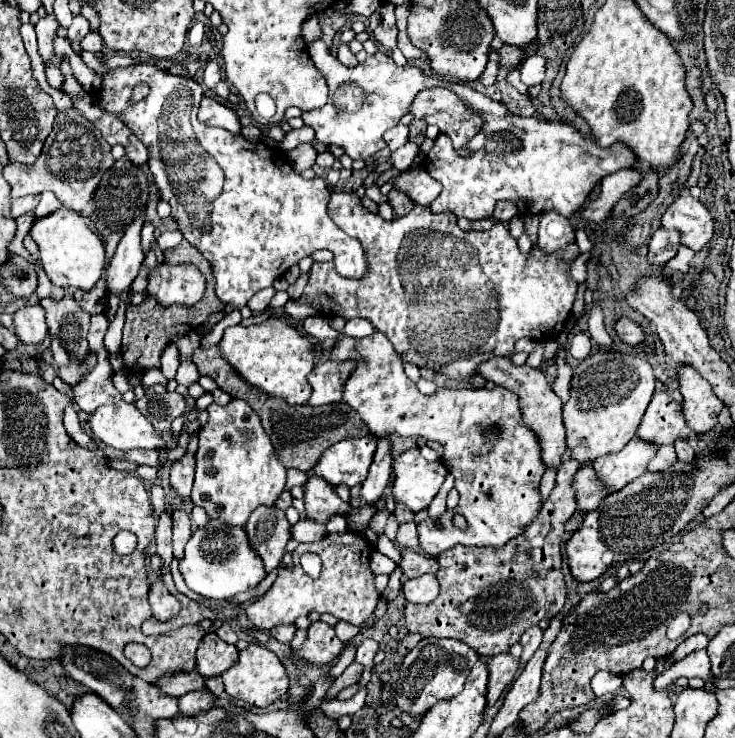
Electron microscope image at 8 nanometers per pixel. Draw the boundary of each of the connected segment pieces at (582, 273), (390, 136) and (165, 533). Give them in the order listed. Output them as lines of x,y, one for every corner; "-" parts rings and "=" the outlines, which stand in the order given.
591,252
579,255
569,268
570,276
580,285
587,279
587,263
591,258
=
396,125
390,131
384,133
384,141
390,147
390,151
396,151
398,147
402,147
408,141
408,127
406,125
=
164,511
156,527
156,551
162,559
162,567
170,567
172,561
172,515

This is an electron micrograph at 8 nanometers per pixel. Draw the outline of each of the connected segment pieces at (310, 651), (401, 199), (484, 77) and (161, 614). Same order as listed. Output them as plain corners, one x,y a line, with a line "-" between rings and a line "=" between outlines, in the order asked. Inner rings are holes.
316,621
308,629
308,639
298,649
298,657
312,661
316,665
330,663
340,655
344,643
334,635
334,629
322,621
=
394,189
388,193
388,203
392,205
396,217
404,217
404,215
414,207
414,203
412,203
404,193
394,191
=
491,49
486,68
479,79
484,86
490,86
495,82
497,75
498,55
496,55
496,51
494,51
494,49
=
156,581
150,587
150,605
158,621
168,621
180,613
180,601
166,589
162,581

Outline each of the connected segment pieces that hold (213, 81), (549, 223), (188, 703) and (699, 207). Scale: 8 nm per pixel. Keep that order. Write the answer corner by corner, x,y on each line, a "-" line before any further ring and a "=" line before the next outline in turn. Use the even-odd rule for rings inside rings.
210,61
203,74
203,83
210,89
222,80
222,73
219,65
215,61
=
544,213
540,215
540,229
538,229
538,241
534,245
534,249
544,249
546,253
558,251
558,249
566,249
568,245
576,243
574,237
574,227
572,223
558,215
558,213
=
192,691
178,699
178,707
182,715
198,715
200,711
208,711
212,707
212,695
208,691
=
692,195
678,197
662,215
664,229
676,229
682,233
680,243
700,251
714,235
714,221
706,207

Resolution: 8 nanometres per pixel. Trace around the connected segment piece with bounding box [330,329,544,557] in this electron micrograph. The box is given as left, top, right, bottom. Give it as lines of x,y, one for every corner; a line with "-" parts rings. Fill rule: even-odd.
374,329
372,335
356,339
338,335
330,361
356,361
348,381
344,383
342,401
350,405
362,421
368,425
374,437
402,435
402,437
424,437
438,439
444,447
442,461
456,479
460,503
448,509
438,525
418,525
420,545
428,555
438,557
442,551
454,545
490,545
502,547
512,537
520,535
524,527
540,511
540,479
544,475
544,463
540,463
538,439
524,425
518,397
504,387
488,389
438,389
432,397
418,391
402,367
400,357
390,345
388,337
-
488,425
502,429
496,441
484,443
482,431
-
460,513
468,521
468,531
458,531
452,525
452,517

